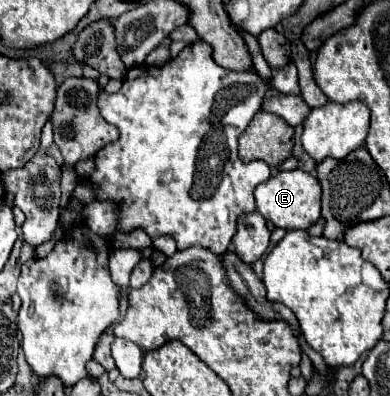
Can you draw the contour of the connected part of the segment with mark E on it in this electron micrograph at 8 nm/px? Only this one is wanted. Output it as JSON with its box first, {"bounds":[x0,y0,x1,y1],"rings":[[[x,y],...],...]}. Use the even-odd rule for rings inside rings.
{"bounds":[255,168,321,230],"rings":[[[299,168],[287,172],[275,172],[269,180],[261,182],[255,188],[255,202],[257,202],[257,212],[265,220],[271,220],[277,228],[307,230],[321,216],[321,186],[315,176]]]}

